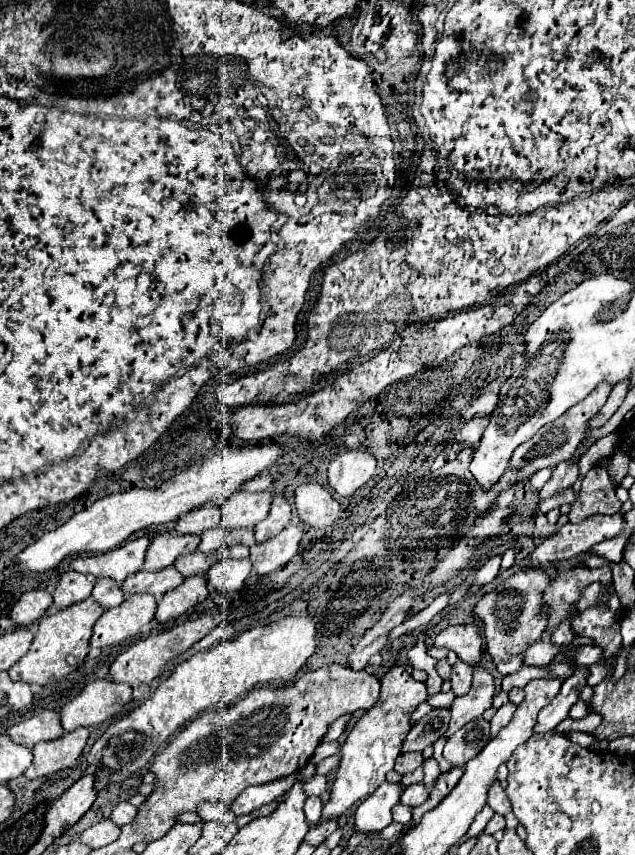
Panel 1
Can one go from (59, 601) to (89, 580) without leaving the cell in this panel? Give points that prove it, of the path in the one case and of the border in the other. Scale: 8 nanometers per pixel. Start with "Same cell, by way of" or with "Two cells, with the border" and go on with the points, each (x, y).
Same cell, by way of (67, 591)

